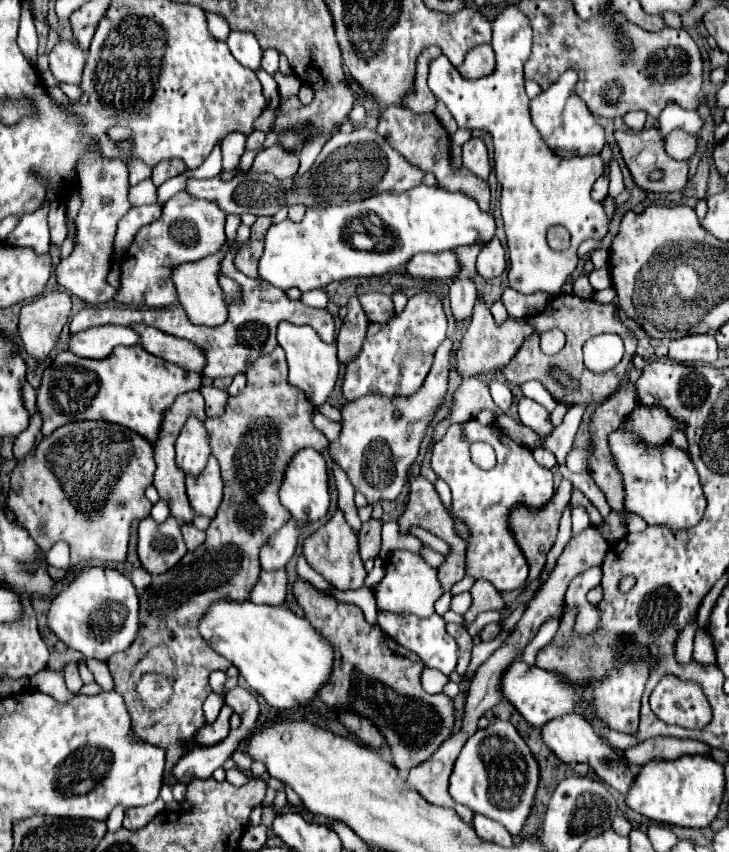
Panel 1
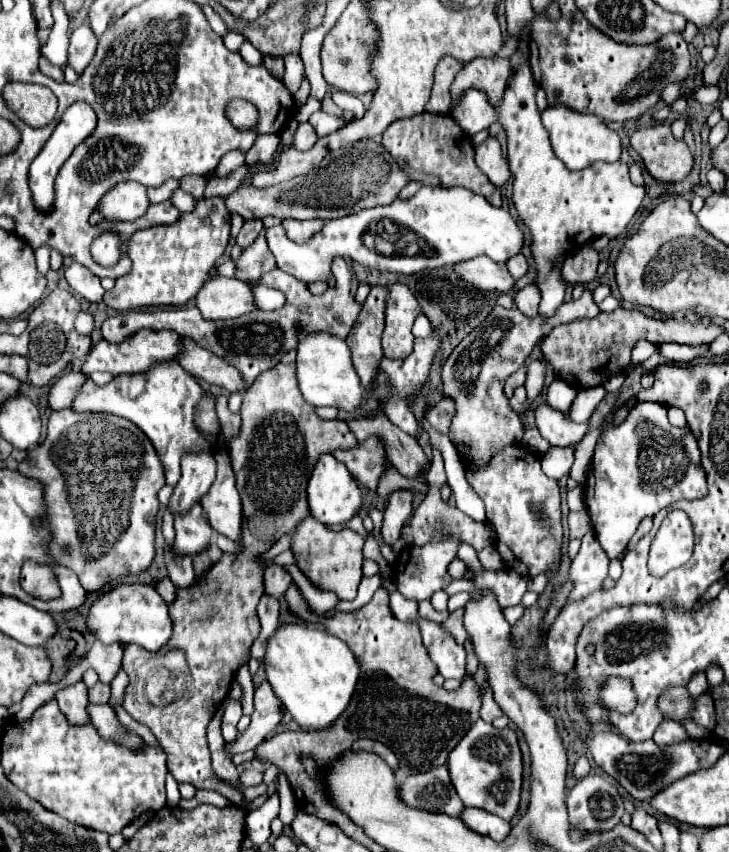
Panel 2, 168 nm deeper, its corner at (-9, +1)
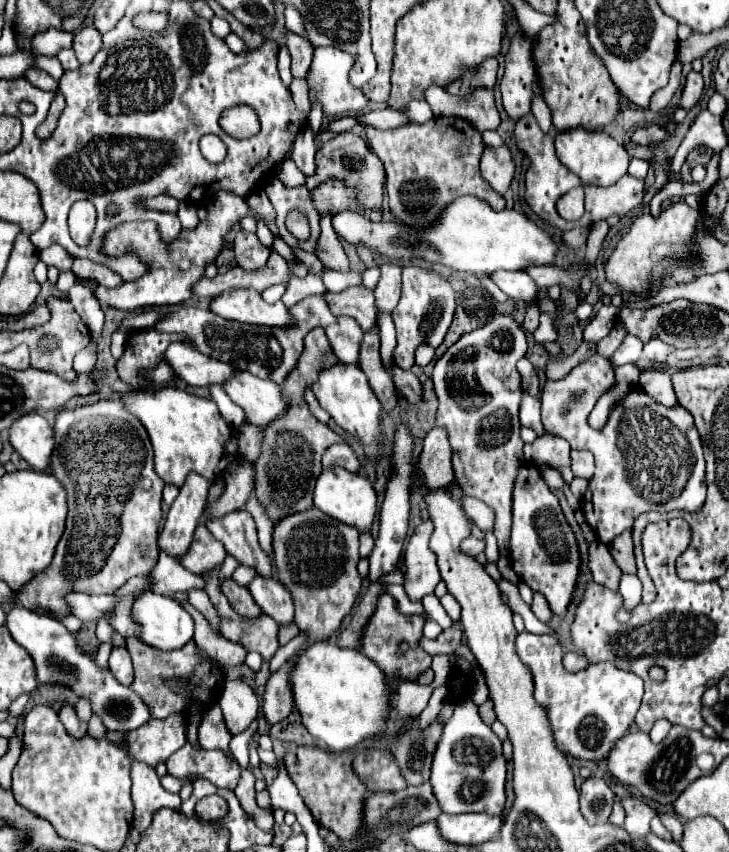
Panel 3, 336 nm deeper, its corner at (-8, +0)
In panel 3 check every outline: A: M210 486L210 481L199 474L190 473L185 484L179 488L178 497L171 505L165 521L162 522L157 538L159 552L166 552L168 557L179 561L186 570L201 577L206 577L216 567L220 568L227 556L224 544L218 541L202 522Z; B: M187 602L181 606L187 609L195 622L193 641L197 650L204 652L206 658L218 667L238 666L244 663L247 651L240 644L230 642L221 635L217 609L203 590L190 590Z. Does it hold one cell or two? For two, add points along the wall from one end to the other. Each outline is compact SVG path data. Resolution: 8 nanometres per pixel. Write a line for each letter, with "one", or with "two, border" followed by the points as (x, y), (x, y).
A: two, border (201, 521), (194, 530), (191, 544), (179, 560)
B: two, border (187, 601), (204, 618), (220, 634)

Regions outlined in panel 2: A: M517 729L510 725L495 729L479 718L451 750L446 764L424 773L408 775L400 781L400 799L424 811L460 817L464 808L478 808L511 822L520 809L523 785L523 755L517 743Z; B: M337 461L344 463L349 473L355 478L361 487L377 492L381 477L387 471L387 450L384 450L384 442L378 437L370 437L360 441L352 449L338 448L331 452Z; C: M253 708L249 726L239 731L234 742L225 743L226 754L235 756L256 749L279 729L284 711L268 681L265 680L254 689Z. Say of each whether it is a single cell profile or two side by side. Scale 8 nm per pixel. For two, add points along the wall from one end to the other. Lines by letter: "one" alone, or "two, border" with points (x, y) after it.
A: two, border (446, 763), (456, 795), (464, 807)
B: one
C: one

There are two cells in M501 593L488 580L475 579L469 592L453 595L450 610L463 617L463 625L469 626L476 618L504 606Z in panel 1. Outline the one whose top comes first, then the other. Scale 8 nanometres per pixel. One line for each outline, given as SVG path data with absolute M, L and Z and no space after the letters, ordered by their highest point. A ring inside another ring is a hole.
M475 579L469 593L471 594L471 605L462 615L465 626L474 622L481 613L500 610L504 606L500 591L488 580Z
M461 592L461 594L453 595L450 602L450 610L453 610L455 614L463 615L467 608L471 605L471 594L469 592Z

